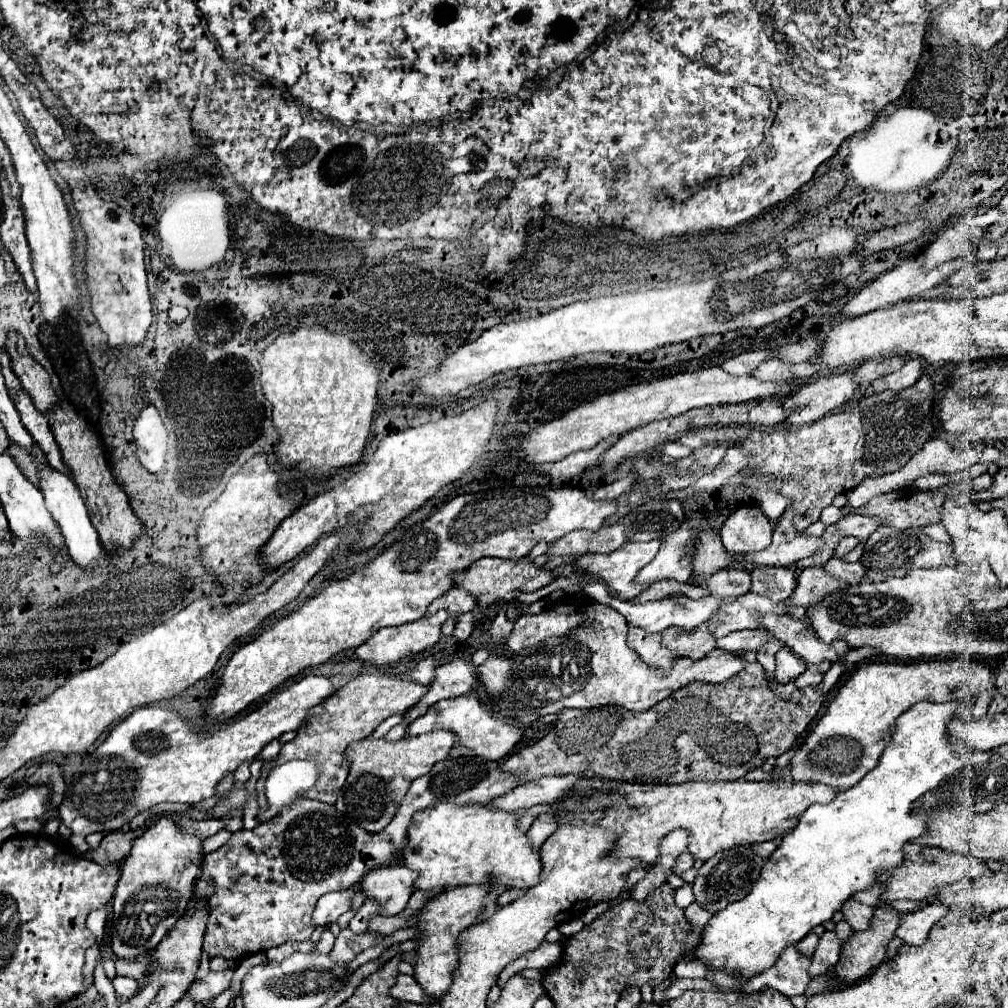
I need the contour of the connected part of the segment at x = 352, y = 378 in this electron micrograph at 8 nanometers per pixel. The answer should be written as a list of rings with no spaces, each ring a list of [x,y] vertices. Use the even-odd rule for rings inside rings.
[[[299,326],[293,332],[279,334],[273,344],[263,350],[261,358],[263,394],[273,406],[273,424],[279,430],[279,464],[297,466],[303,472],[301,476],[307,478],[329,476],[337,468],[357,464],[359,446],[365,446],[367,426],[373,420],[377,384],[379,370],[355,340],[331,332],[327,326]]]

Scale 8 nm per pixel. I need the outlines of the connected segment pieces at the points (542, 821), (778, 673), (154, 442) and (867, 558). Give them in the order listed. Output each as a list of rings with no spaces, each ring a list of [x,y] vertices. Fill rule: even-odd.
[[[541,814],[535,818],[535,822],[529,828],[529,840],[533,842],[533,848],[539,848],[541,842],[545,842],[545,838],[549,838],[549,834],[553,834],[553,830],[557,828],[557,818],[549,816],[549,814]]]
[[[783,648],[783,650],[779,650],[775,654],[775,664],[777,664],[777,668],[775,668],[775,680],[779,684],[785,684],[791,678],[797,678],[801,674],[801,670],[805,670],[805,660],[793,656],[787,648]]]
[[[147,406],[139,414],[133,436],[137,442],[137,458],[143,464],[143,468],[151,474],[159,474],[167,464],[169,434],[155,406]]]
[[[879,526],[867,538],[861,556],[861,564],[865,566],[865,580],[869,582],[883,582],[885,578],[891,576],[905,576],[913,568],[941,568],[941,566],[955,566],[957,562],[959,560],[951,544],[931,540],[921,528],[897,530],[891,526]]]

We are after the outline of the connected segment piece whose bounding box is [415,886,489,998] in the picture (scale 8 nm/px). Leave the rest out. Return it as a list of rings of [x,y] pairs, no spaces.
[[[459,886],[459,888],[449,888],[437,898],[433,898],[423,910],[421,910],[421,920],[417,928],[423,932],[421,936],[421,948],[417,950],[417,962],[415,962],[415,978],[421,982],[421,988],[431,996],[437,998],[445,994],[453,982],[453,972],[459,962],[459,936],[485,922],[485,906],[483,900],[487,898],[489,888],[487,886]]]

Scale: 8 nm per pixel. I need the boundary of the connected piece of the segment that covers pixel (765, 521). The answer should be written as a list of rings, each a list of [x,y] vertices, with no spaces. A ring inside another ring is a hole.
[[[741,506],[721,528],[721,540],[731,556],[747,556],[769,546],[773,522],[759,510],[759,506]]]

